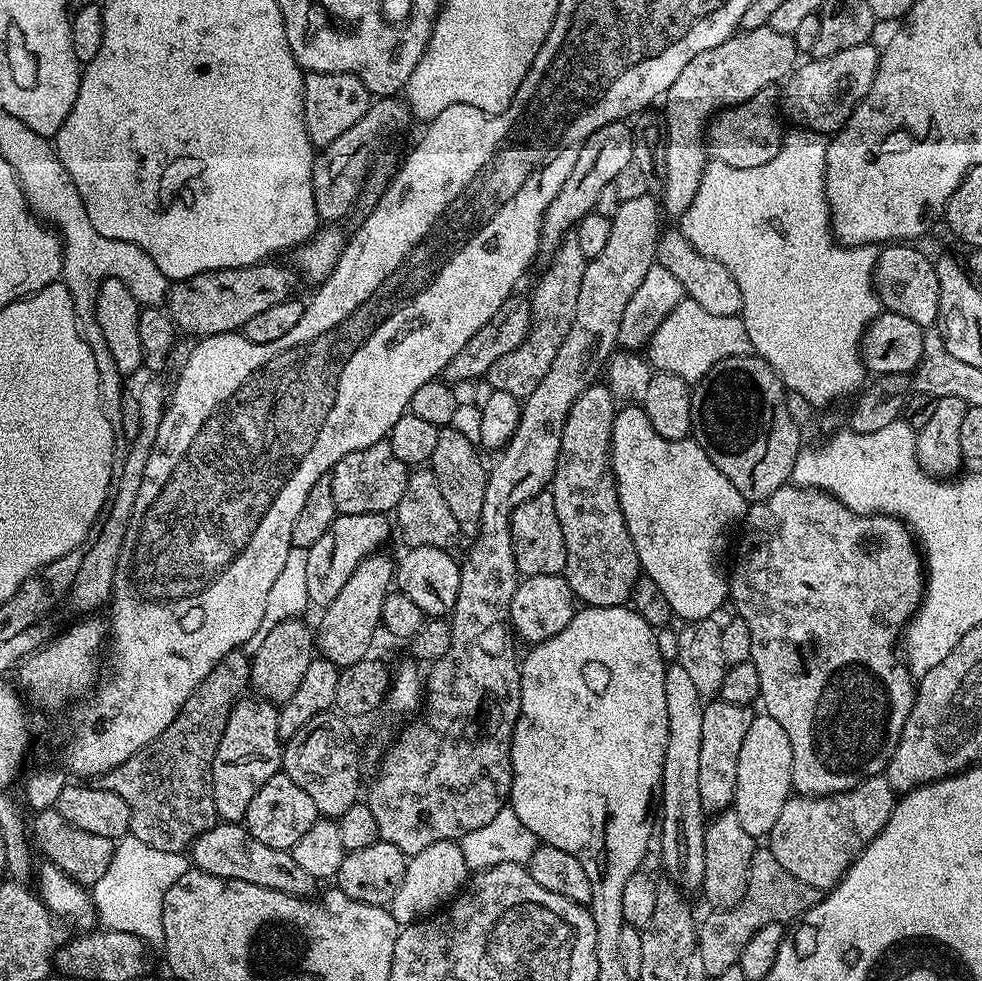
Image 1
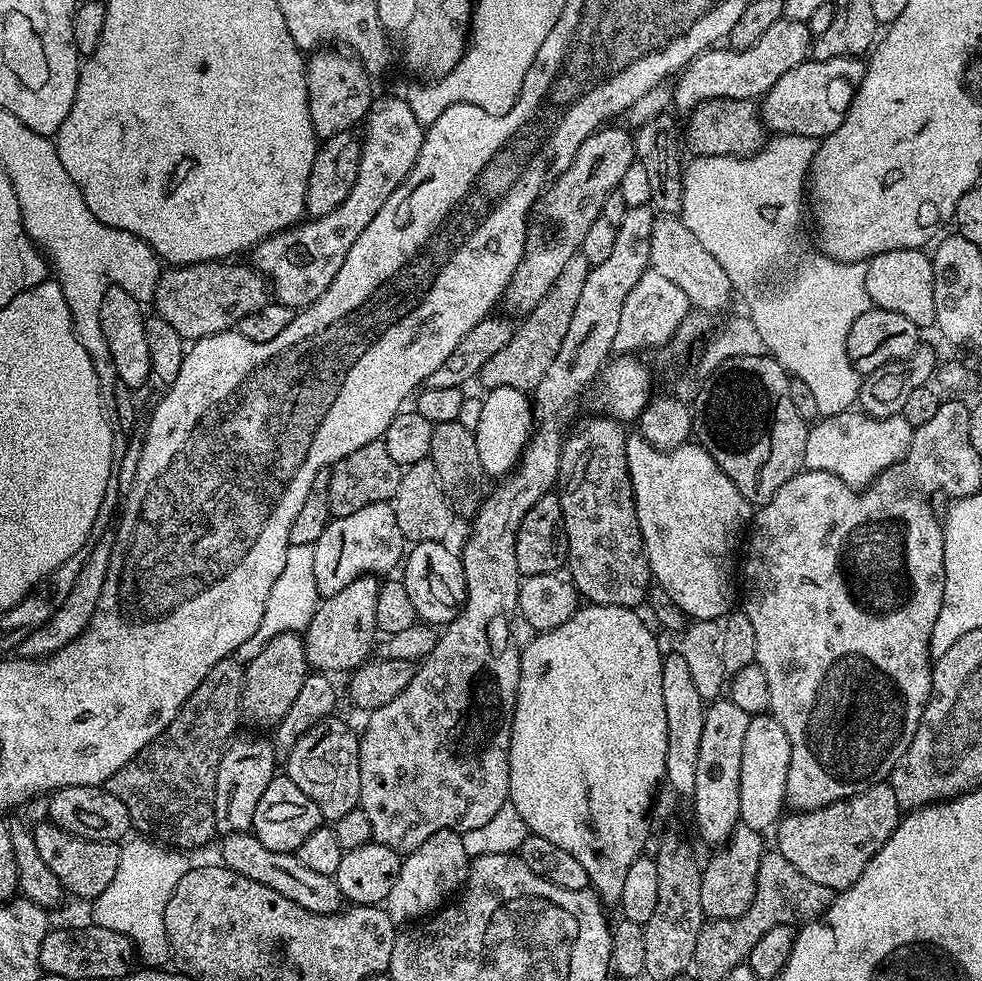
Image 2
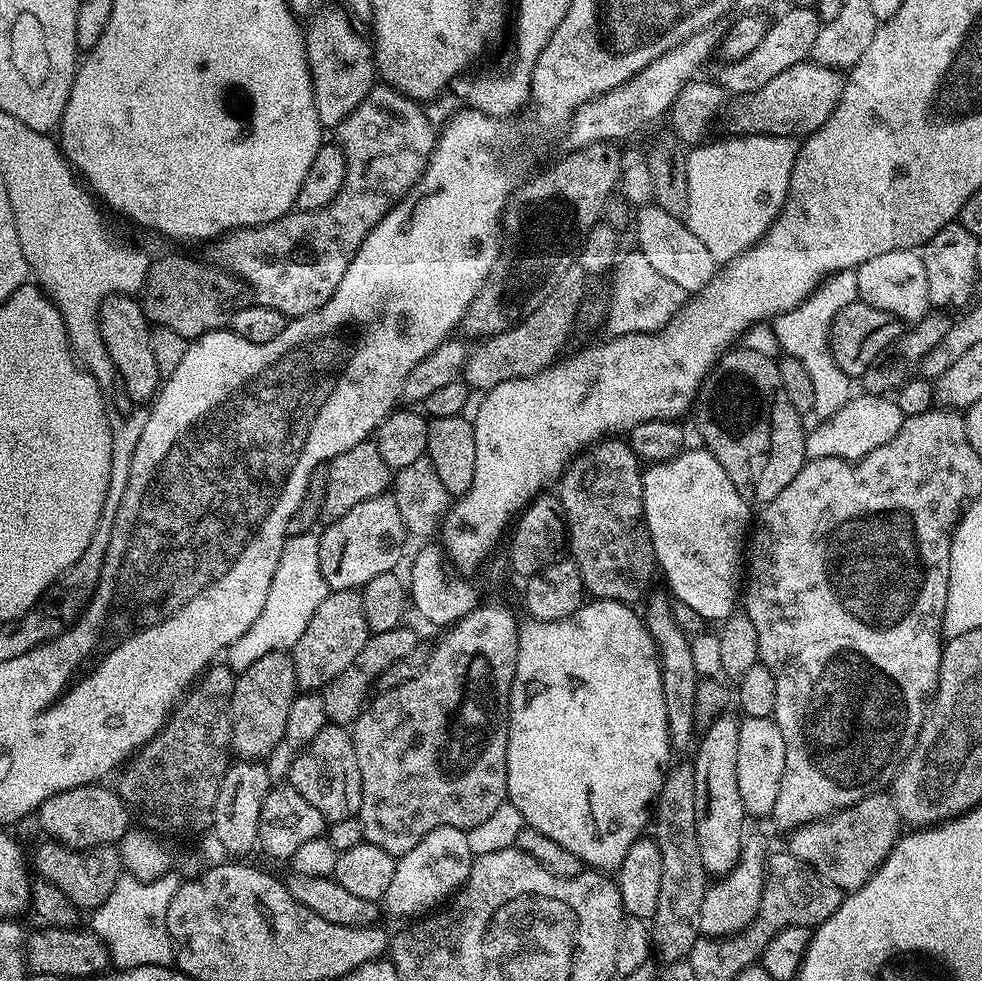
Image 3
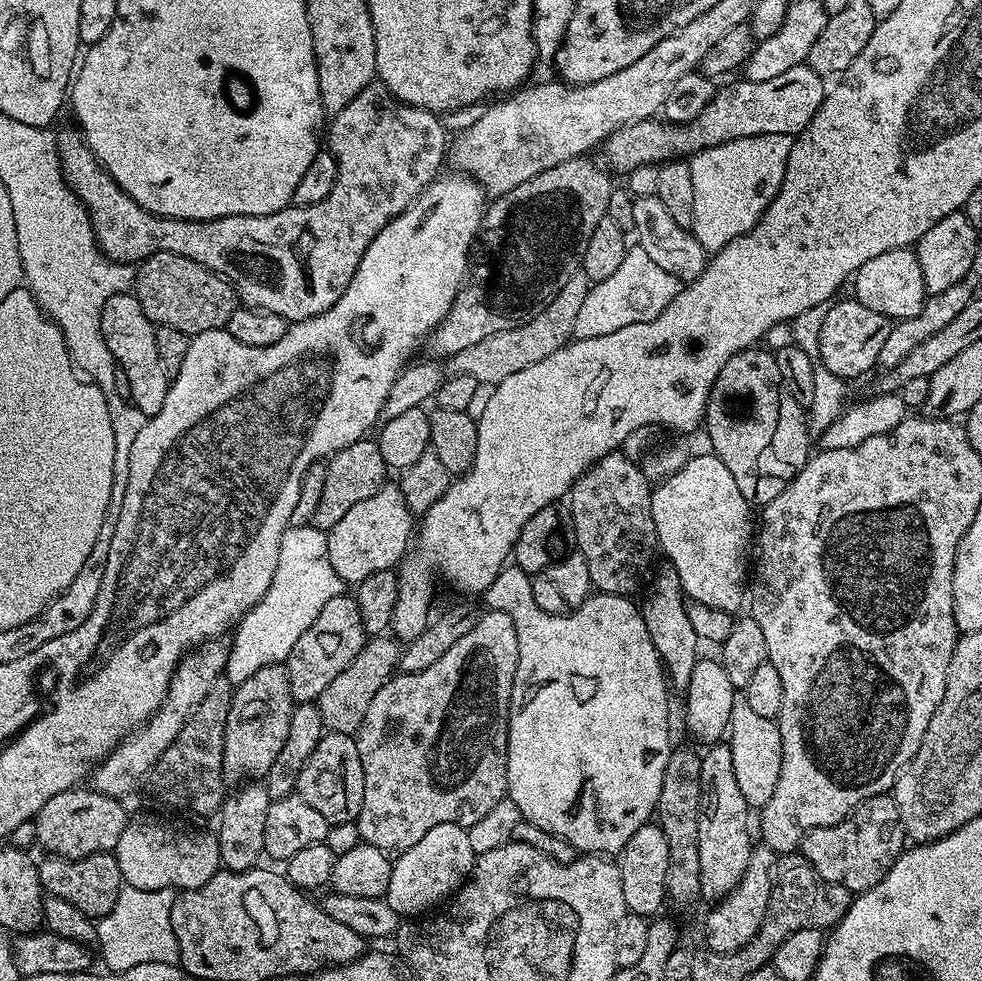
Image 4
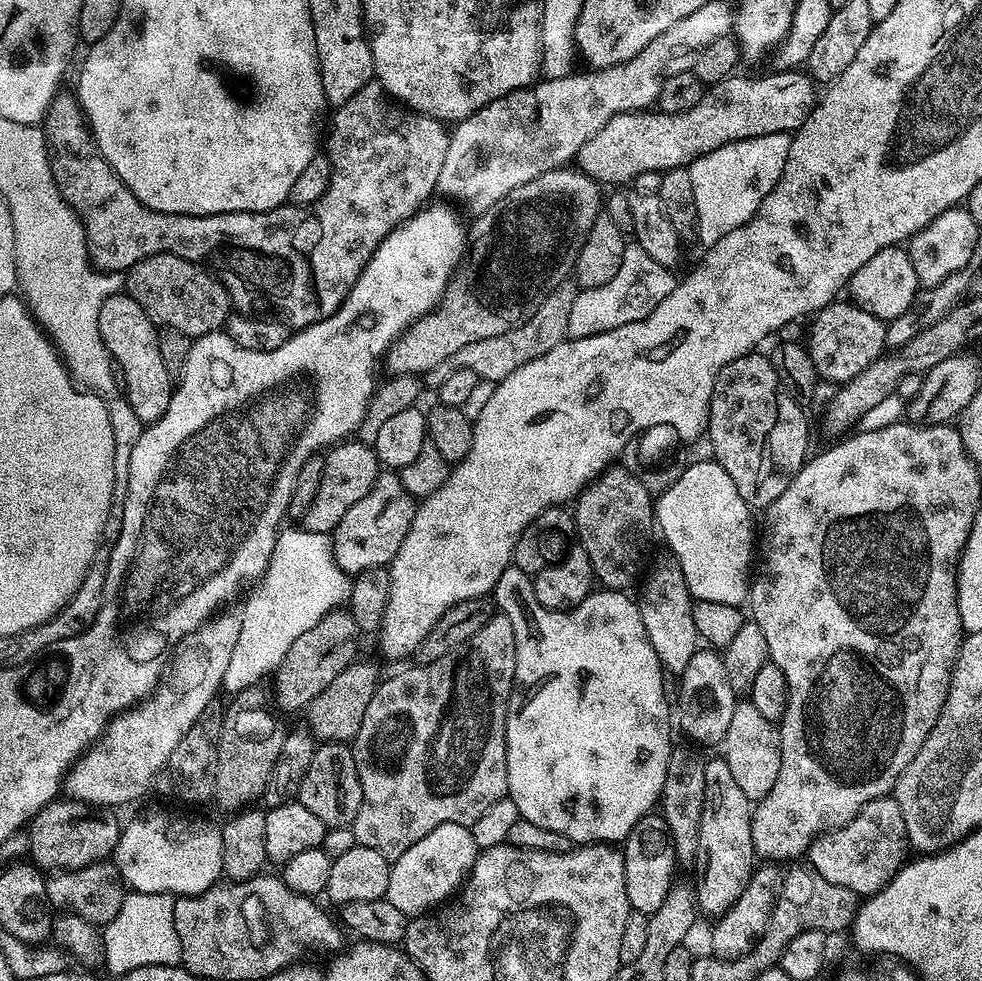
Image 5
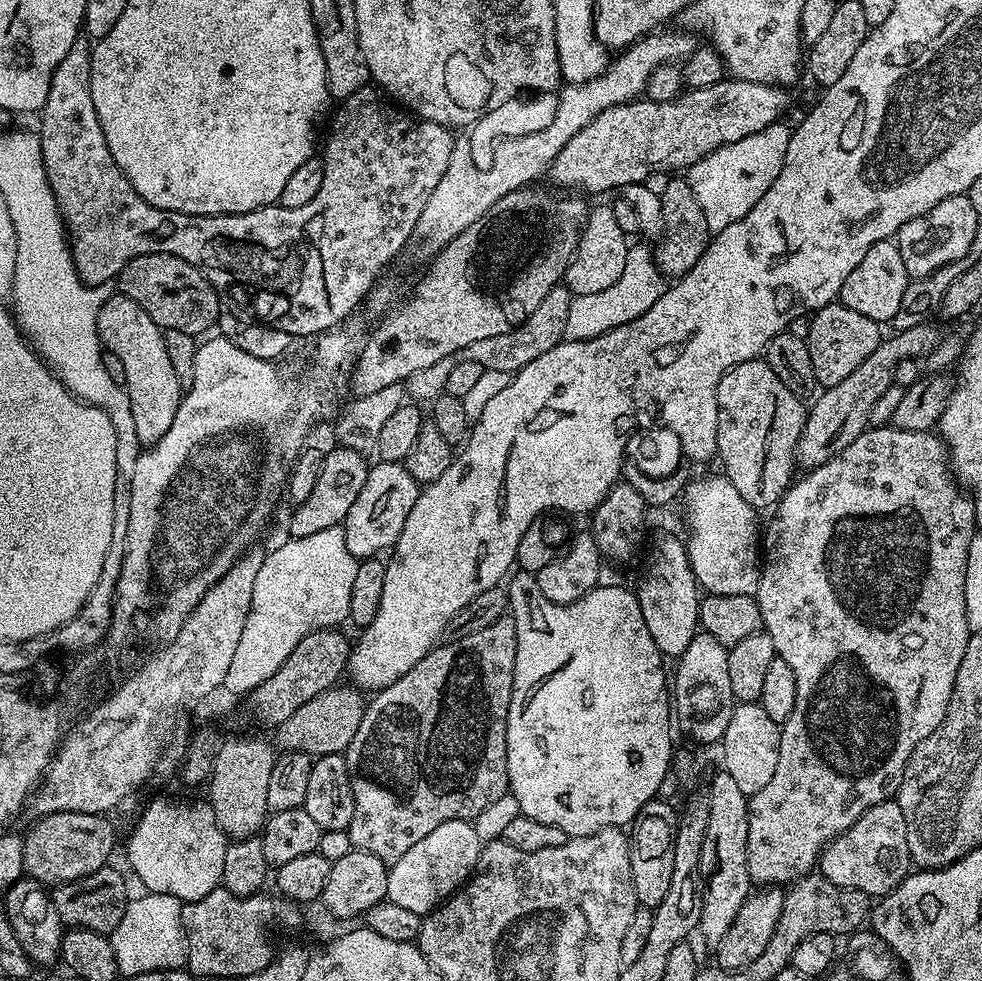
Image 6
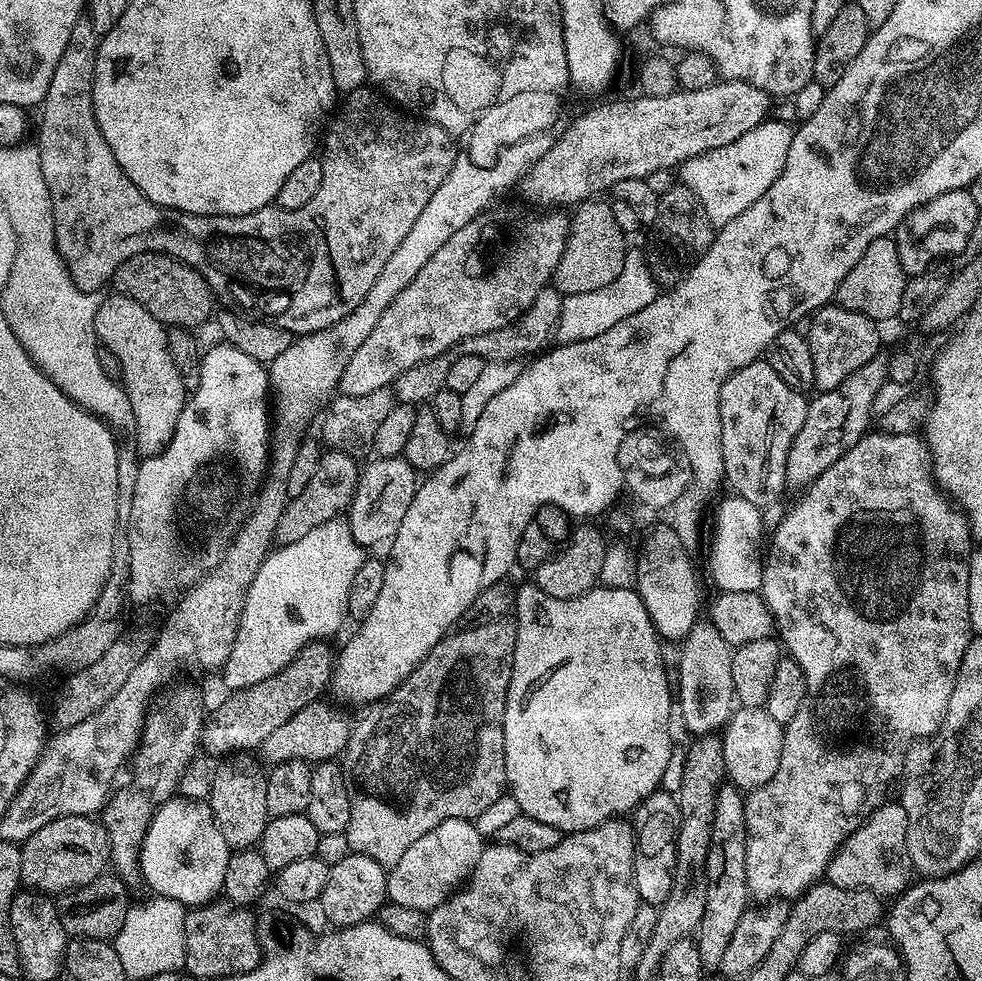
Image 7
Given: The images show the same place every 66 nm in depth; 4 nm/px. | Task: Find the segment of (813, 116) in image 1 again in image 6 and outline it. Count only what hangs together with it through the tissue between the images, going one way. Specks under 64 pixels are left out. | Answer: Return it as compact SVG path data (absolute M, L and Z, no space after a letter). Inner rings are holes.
M725 78L709 88L693 88L685 91L675 100L658 102L647 98L629 100L627 104L610 106L602 110L586 126L582 126L548 167L547 179L552 179L557 189L579 190L581 193L608 192L611 188L623 190L628 184L643 184L655 172L671 173L672 168L687 170L703 156L726 146L750 138L758 130L777 123L788 108L788 96L783 87L762 82L746 82L735 78Z

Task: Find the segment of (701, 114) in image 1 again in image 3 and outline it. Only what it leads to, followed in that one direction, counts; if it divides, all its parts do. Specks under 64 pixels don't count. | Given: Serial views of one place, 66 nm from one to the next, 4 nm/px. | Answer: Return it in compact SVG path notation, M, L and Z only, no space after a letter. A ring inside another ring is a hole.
M793 6L789 12L782 13L777 20L773 19L769 23L766 38L758 42L758 46L749 56L738 58L738 62L721 63L721 68L714 75L715 83L728 94L747 94L762 90L762 86L766 86L766 82L773 78L778 78L782 70L790 70L790 66L803 64L811 57L814 38L818 38L820 25L820 15L816 13L815 7Z

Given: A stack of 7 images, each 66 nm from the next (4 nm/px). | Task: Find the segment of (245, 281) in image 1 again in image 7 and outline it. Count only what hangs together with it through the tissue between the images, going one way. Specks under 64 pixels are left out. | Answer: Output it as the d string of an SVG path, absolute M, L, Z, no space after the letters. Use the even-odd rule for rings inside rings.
M143 252L134 254L134 258L126 258L126 262L114 270L110 284L116 287L113 289L119 295L138 302L165 326L196 330L199 324L207 322L212 312L214 293L202 274L161 252Z

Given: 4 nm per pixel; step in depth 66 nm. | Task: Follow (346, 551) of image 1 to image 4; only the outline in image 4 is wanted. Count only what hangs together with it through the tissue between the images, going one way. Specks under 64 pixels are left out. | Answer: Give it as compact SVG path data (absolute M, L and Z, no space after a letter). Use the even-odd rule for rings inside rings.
M385 483L370 498L362 498L357 504L342 517L342 522L327 529L328 534L328 557L330 566L334 568L334 574L345 585L355 586L368 578L370 574L378 574L387 568L395 569L404 559L410 548L410 541L414 536L414 513L406 506L406 498L402 490L395 483Z

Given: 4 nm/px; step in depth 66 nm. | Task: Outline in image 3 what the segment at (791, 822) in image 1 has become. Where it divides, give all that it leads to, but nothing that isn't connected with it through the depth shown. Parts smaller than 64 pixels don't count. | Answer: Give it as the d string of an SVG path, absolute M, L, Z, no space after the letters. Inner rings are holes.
M883 791L862 798L862 802L849 808L843 808L842 811L836 812L824 820L815 820L809 824L803 824L800 828L791 829L789 836L792 837L789 838L786 848L787 851L795 854L797 860L814 869L822 878L826 878L826 882L843 888L845 893L849 893L862 887L876 873L885 858L894 850L901 835L902 821L898 810L894 806L891 795L887 791Z

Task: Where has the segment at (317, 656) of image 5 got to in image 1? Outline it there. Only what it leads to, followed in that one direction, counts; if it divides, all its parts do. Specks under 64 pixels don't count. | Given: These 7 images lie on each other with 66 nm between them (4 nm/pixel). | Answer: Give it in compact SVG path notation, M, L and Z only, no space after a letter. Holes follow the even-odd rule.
M383 551L374 552L367 556L350 574L346 586L342 586L338 598L323 609L324 617L320 620L320 632L315 633L314 640L318 652L323 659L334 662L337 668L345 668L354 662L365 659L372 648L372 639L376 636L376 628L381 627L380 615L382 602L386 602L390 589L394 584L397 565L394 560L384 556Z

